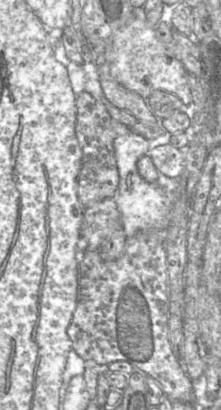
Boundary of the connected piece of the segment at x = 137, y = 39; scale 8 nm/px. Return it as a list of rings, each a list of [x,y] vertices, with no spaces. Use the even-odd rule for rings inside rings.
[[[133,16],[114,36],[114,60],[111,62],[112,76],[125,88],[136,92],[145,100],[155,90],[163,90],[175,94],[184,105],[193,102],[188,83],[188,72],[183,63],[170,57],[164,45],[156,36],[154,29],[146,21]]]

